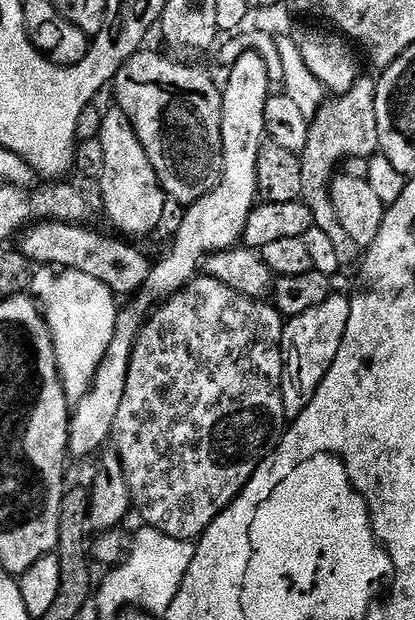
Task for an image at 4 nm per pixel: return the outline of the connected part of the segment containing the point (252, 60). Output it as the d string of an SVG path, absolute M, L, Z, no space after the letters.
M249 51L241 55L235 64L230 65L227 76L227 88L222 89L223 94L223 117L221 118L221 142L223 143L223 173L221 182L205 198L201 198L195 204L186 209L183 221L179 224L179 229L175 232L175 241L171 244L171 249L163 256L163 261L156 263L151 269L149 278L144 282L143 287L135 293L128 308L119 308L117 322L113 330L113 342L109 342L109 350L105 350L105 358L97 366L97 374L91 383L91 389L85 393L83 399L74 405L73 411L69 416L69 429L71 433L67 436L66 451L72 457L91 456L104 447L103 443L111 440L113 430L113 418L117 418L117 410L121 410L121 398L125 398L125 382L129 378L129 362L133 354L135 340L143 329L143 321L147 319L149 313L156 306L162 305L168 296L174 292L179 292L186 284L190 284L200 271L201 265L208 256L215 252L224 252L226 248L234 248L243 239L245 222L249 214L255 209L259 187L257 186L257 154L261 150L263 141L267 136L265 126L265 106L268 96L272 95L273 83L267 73L267 64L262 60L258 53Z

